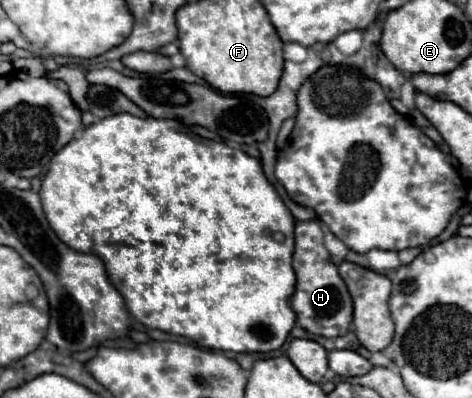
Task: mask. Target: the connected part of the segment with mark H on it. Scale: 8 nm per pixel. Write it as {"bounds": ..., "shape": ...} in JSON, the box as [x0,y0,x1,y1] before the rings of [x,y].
{"bounds":[290,221,352,337],"shape":[[[302,221],[296,225],[296,249],[294,249],[296,293],[290,297],[290,307],[296,313],[300,327],[312,335],[340,337],[350,331],[352,325],[352,297],[342,281],[338,267],[332,263],[330,253],[324,247],[324,231],[318,221]]]}

